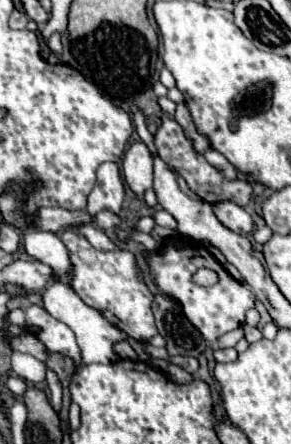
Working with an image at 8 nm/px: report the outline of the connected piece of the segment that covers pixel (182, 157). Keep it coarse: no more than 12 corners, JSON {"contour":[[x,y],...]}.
{"contour":[[173,118],[155,134],[159,158],[209,204],[247,206],[253,186],[227,180]]}

